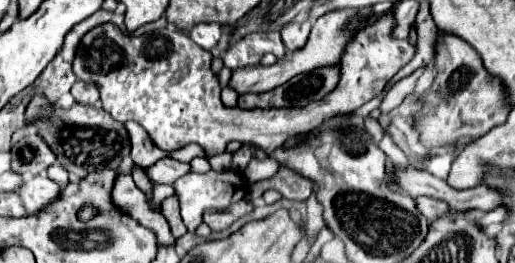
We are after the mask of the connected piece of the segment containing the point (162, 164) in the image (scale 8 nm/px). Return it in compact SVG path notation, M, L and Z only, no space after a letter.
M166 157L166 159L156 161L152 167L148 167L146 173L152 183L174 183L176 179L190 173L190 165Z

